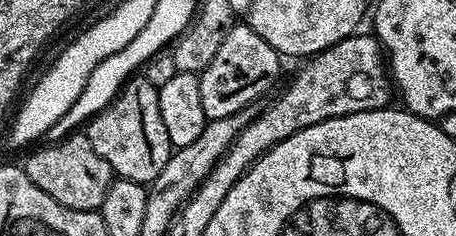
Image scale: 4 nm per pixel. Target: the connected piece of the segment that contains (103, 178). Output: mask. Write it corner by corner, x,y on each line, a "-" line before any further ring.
76,131
63,138
62,141
44,144
44,149
31,153
27,162
22,162
24,173
45,191
57,203
77,211
98,211
103,206
105,193
109,191
113,174
109,163
93,151
93,143
89,143
86,132

